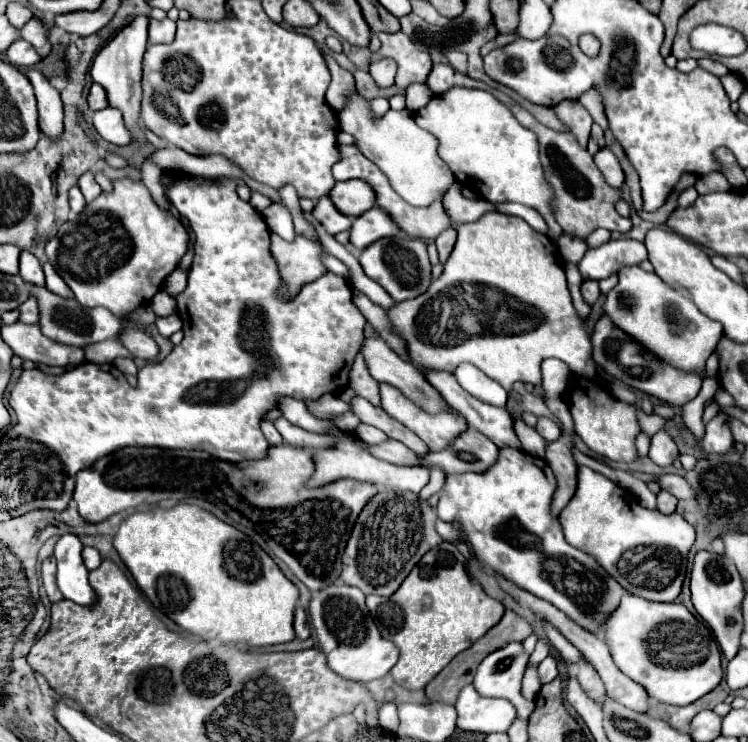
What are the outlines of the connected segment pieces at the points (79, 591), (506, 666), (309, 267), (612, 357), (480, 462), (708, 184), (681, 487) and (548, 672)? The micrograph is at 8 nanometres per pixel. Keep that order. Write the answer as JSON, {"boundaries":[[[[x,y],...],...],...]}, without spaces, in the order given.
{"boundaries":[[[[64,534],[54,548],[58,560],[58,588],[66,600],[88,606],[92,598],[89,571],[82,562],[82,542],[76,534]]],[[[520,642],[506,644],[482,660],[474,676],[474,688],[482,696],[510,698],[517,715],[528,719],[535,708],[535,701],[525,700],[520,694],[528,658],[530,654],[524,652]]],[[[272,234],[272,254],[284,278],[284,298],[296,296],[296,290],[300,290],[304,282],[314,282],[328,272],[322,264],[322,256],[326,254],[322,242],[302,234],[296,236],[294,242],[286,242],[278,234]]],[[[602,316],[594,326],[592,358],[612,378],[622,380],[626,386],[632,386],[636,390],[652,394],[652,396],[660,398],[662,402],[666,402],[670,406],[684,406],[686,402],[696,398],[698,392],[700,392],[702,380],[704,380],[704,376],[700,376],[698,372],[678,370],[678,368],[662,362],[654,354],[646,352],[634,338],[630,338],[626,332],[622,332],[618,326],[614,326],[612,320],[606,318],[606,316]]],[[[468,428],[458,434],[444,450],[426,454],[422,458],[424,468],[440,468],[444,474],[482,474],[498,460],[498,446],[482,432]]],[[[708,174],[708,176],[700,176],[696,186],[698,194],[712,194],[712,192],[726,192],[732,190],[730,182],[724,178],[724,174]]],[[[662,474],[662,476],[658,478],[658,484],[660,484],[664,490],[672,492],[672,494],[674,494],[676,498],[680,498],[680,500],[696,498],[696,492],[694,492],[692,486],[688,484],[688,480],[682,478],[682,476],[678,476],[678,474]]],[[[550,654],[548,658],[544,658],[538,666],[538,672],[540,672],[540,680],[542,684],[546,682],[552,682],[556,676],[558,676],[558,658],[554,654]]]]}

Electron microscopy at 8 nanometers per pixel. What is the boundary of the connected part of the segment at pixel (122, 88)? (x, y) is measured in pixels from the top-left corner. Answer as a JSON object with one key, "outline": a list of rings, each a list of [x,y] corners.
{"outline":[[[140,14],[136,16],[126,28],[122,28],[94,58],[92,64],[92,80],[106,88],[110,106],[116,106],[122,110],[124,120],[132,136],[136,138],[138,120],[140,120],[140,100],[142,100],[142,88],[140,88],[140,74],[142,74],[142,54],[148,46],[148,22],[150,18]]]}

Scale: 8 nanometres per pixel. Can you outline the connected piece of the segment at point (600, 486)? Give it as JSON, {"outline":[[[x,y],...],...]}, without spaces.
{"outline":[[[580,466],[576,494],[560,512],[560,522],[566,542],[592,554],[628,592],[656,602],[674,602],[678,598],[688,552],[694,544],[694,528],[680,514],[666,516],[658,510],[646,510],[630,490],[588,466]]]}

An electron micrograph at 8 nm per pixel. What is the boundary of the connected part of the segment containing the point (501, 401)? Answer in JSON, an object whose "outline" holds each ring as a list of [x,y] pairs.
{"outline":[[[460,364],[454,370],[454,376],[460,382],[460,386],[464,390],[468,390],[470,394],[474,394],[476,398],[480,398],[492,406],[504,406],[506,404],[508,392],[494,378],[486,376],[474,364]]]}

